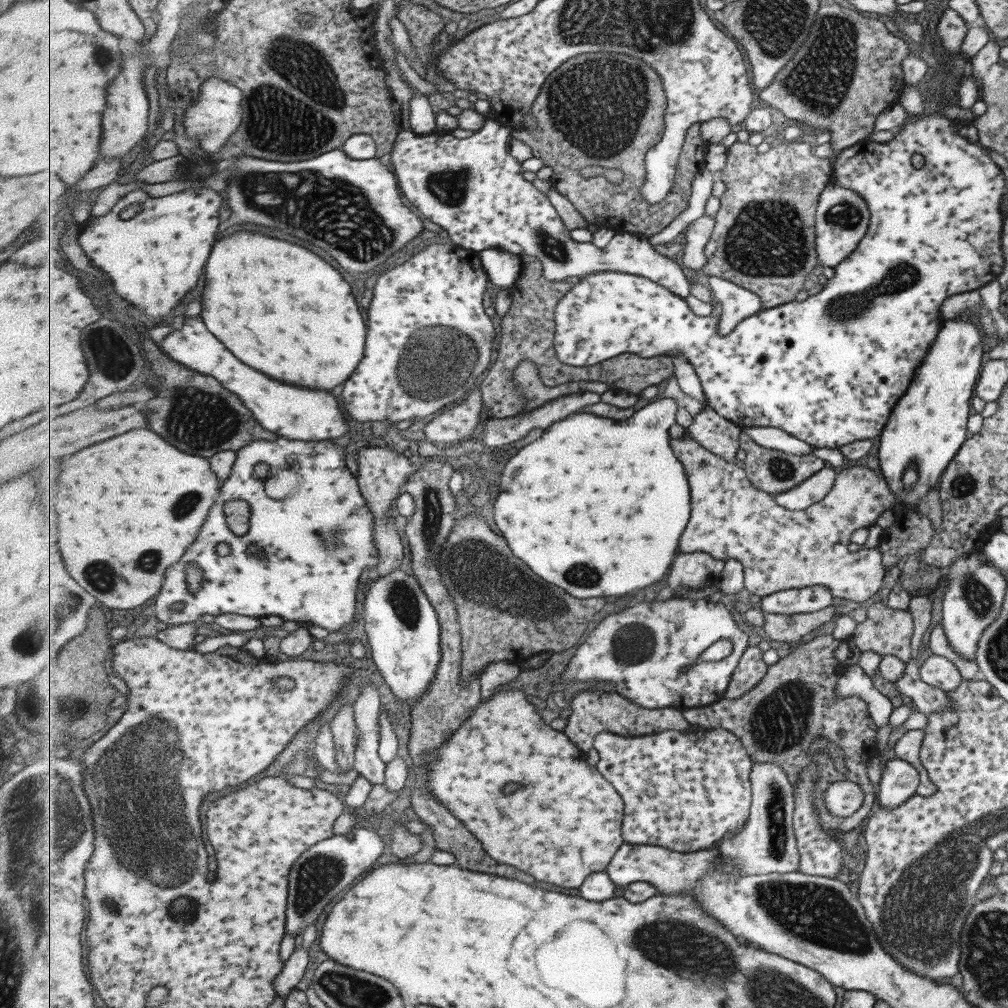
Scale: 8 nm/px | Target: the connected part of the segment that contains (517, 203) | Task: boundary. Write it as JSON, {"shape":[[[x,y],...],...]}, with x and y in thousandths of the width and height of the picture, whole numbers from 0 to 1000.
{"shape":[[[485,118],[477,129],[463,137],[452,137],[447,131],[417,134],[409,128],[398,130],[389,145],[387,155],[399,192],[422,215],[442,228],[450,243],[475,251],[494,246],[503,252],[532,255],[540,263],[541,277],[545,279],[555,281],[567,275],[578,276],[600,269],[612,270],[644,276],[678,297],[684,294],[685,278],[682,278],[678,266],[667,256],[659,254],[656,246],[646,243],[638,234],[612,229],[600,247],[593,246],[587,240],[570,240],[566,236],[566,228],[563,228],[557,220],[545,196],[535,190],[527,180],[519,177],[517,161],[505,152],[505,137],[509,136],[509,128],[501,122]]]}

